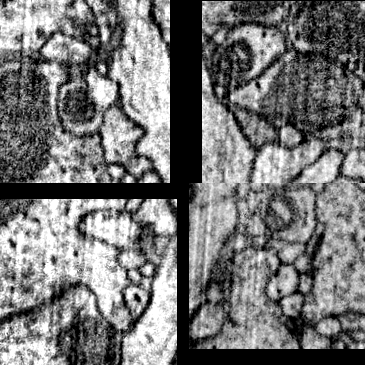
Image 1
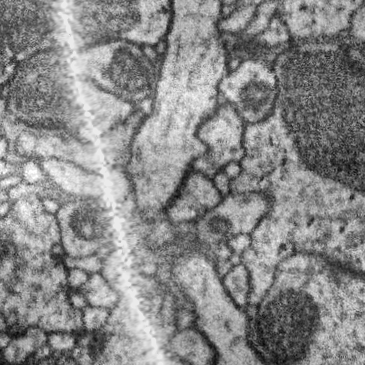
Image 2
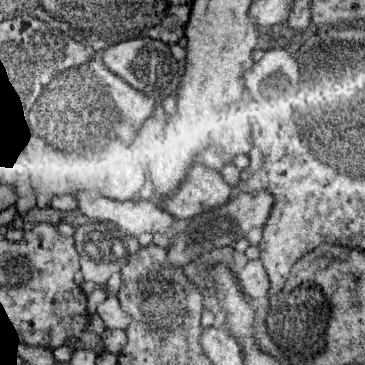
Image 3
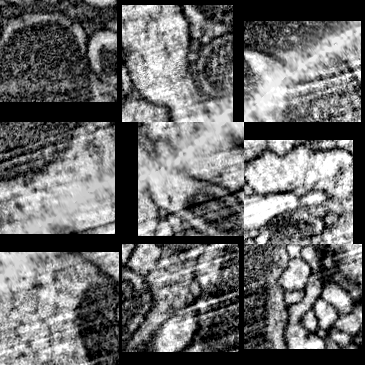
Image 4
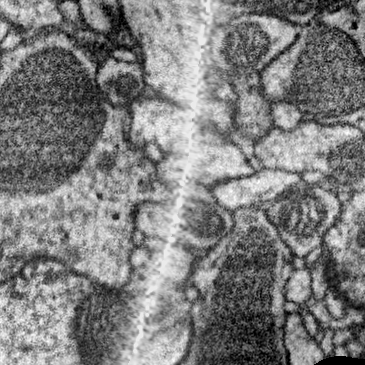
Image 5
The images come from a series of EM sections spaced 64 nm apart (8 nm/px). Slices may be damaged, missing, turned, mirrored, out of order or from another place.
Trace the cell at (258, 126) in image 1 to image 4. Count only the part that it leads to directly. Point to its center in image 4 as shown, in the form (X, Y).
(248, 145)

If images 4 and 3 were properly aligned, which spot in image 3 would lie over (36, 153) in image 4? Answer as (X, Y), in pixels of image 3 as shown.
(338, 157)

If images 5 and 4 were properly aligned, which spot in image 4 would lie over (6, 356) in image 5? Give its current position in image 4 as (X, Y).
(13, 349)

